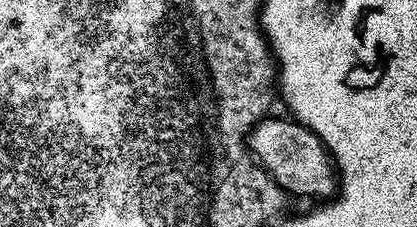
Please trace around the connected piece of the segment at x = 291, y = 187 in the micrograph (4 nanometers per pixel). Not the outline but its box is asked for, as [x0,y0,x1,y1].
[249,117,339,201]

